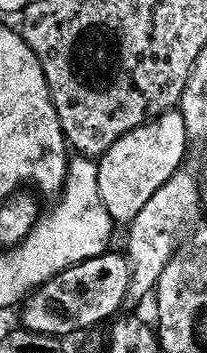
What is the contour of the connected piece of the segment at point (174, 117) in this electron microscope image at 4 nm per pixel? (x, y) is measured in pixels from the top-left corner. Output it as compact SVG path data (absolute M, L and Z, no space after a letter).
M178 108L127 131L97 159L100 201L113 223L129 224L152 194L179 169L186 157L184 118Z

